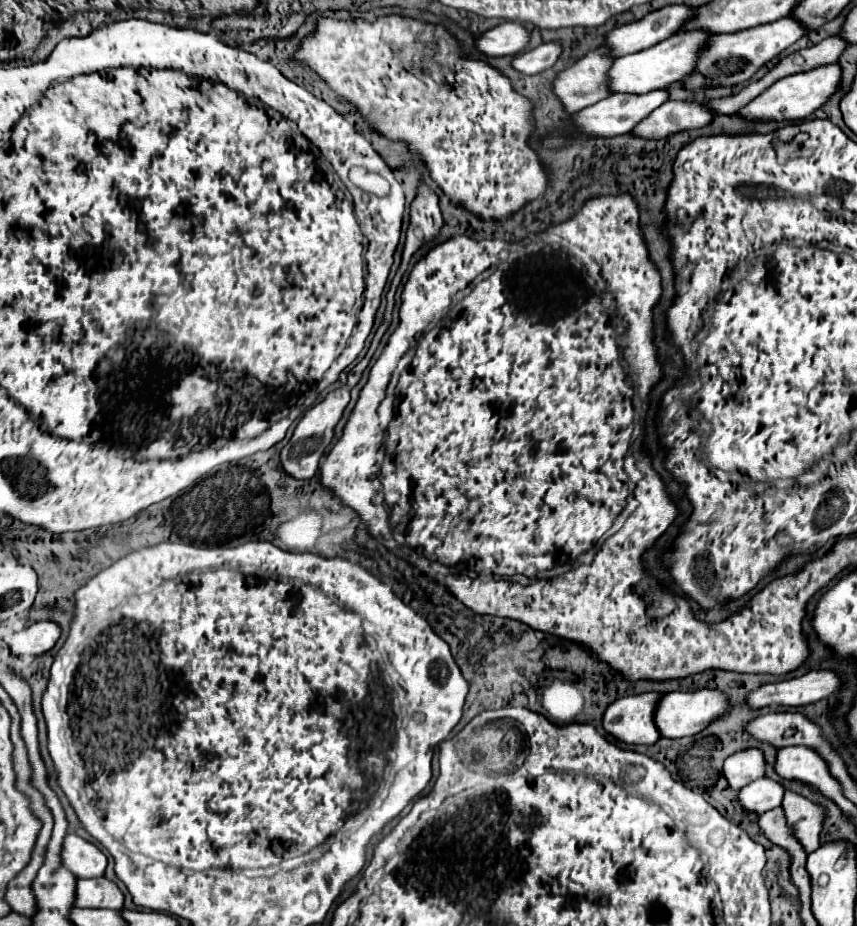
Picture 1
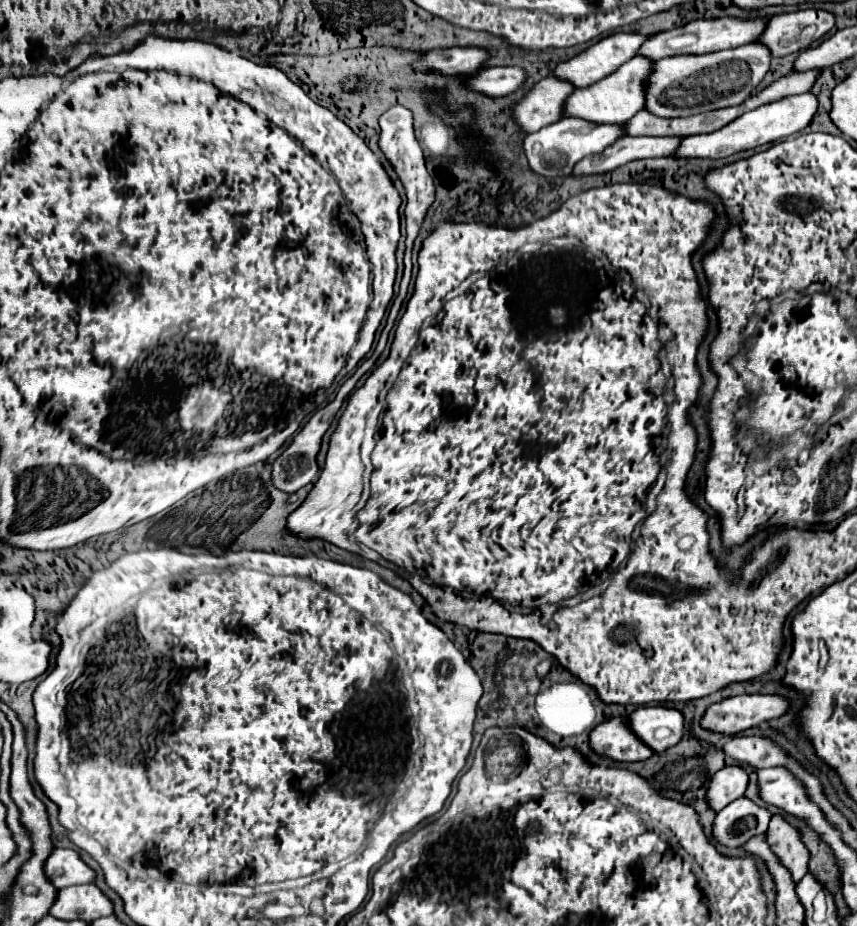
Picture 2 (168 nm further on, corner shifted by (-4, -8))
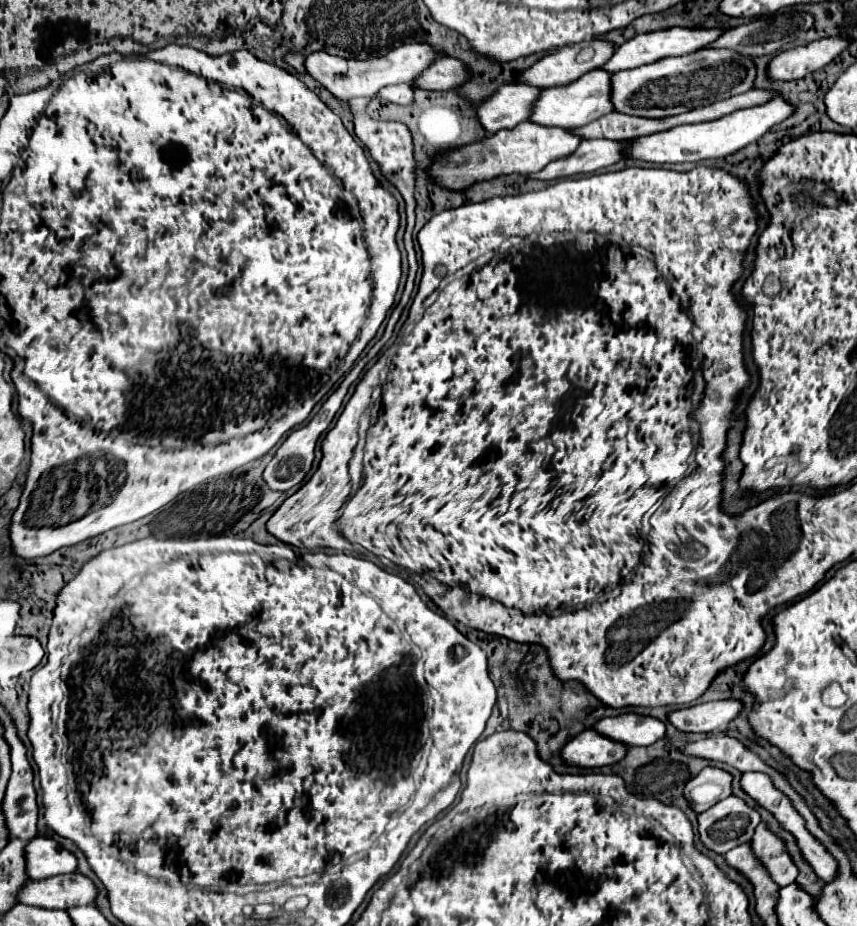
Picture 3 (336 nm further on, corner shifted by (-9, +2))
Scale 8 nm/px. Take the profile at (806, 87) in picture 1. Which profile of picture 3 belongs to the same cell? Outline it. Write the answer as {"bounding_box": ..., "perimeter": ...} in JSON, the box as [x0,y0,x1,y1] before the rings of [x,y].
{"bounding_box":[627,98,795,164],"perimeter":[[[773,98],[761,106],[737,110],[733,114],[727,114],[727,116],[711,120],[711,122],[685,124],[685,126],[675,126],[665,132],[641,136],[631,144],[631,148],[627,150],[627,156],[637,158],[637,160],[655,162],[655,164],[699,162],[699,160],[709,160],[709,158],[723,158],[723,156],[729,156],[753,142],[757,142],[773,126],[785,122],[793,112],[795,112],[795,104],[791,104],[785,98]]]}

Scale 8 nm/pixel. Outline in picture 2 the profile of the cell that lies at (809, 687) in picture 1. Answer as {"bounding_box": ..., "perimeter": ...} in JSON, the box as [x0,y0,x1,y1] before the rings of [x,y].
{"bounding_box":[700,696,788,734],"perimeter":[[[732,696],[712,704],[700,718],[700,726],[718,734],[738,734],[786,712],[788,700],[782,696]]]}

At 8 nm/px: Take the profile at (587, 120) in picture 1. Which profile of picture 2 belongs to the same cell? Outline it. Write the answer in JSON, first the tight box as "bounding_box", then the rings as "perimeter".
{"bounding_box":[522,118,622,178],"perimeter":[[[566,118],[566,120],[558,120],[550,126],[544,126],[538,132],[528,134],[522,142],[522,148],[528,158],[528,166],[536,174],[546,176],[546,178],[568,176],[578,160],[582,160],[584,156],[590,156],[590,154],[598,154],[606,146],[610,146],[610,142],[616,142],[622,136],[622,134],[618,134],[618,130],[622,130],[622,128],[620,126],[598,126],[592,122],[582,122],[578,118]]]}

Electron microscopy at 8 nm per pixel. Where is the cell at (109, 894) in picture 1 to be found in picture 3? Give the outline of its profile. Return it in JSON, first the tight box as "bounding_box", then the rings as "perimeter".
{"bounding_box":[19,872,97,910],"perimeter":[[[79,872],[37,880],[27,884],[19,892],[21,904],[46,909],[67,910],[74,906],[91,904],[95,902],[95,898],[97,898],[95,884]]]}

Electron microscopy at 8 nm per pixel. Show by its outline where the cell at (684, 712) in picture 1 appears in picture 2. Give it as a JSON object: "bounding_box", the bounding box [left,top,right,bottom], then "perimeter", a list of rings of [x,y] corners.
{"bounding_box":[628,706,682,752],"perimeter":[[[640,706],[628,716],[628,728],[652,752],[662,752],[682,738],[682,714],[664,706]]]}

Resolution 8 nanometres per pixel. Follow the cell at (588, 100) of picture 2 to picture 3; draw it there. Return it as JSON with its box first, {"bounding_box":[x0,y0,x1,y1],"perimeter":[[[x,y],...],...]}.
{"bounding_box":[531,70,615,128],"perimeter":[[[593,70],[581,76],[579,80],[565,84],[565,86],[551,86],[545,88],[535,104],[531,122],[543,124],[543,126],[561,126],[561,128],[581,128],[599,116],[615,112],[611,108],[611,72]]]}

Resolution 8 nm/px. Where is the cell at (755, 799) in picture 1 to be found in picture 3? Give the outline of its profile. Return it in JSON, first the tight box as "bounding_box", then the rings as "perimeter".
{"bounding_box":[699,796,761,854],"perimeter":[[[729,796],[699,814],[699,836],[709,850],[725,854],[749,842],[759,822],[761,814],[755,808],[739,796]]]}

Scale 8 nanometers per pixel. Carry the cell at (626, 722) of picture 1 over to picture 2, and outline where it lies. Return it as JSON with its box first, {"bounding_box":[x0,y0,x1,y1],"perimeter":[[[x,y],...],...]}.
{"bounding_box":[590,718,654,762],"perimeter":[[[612,718],[598,724],[590,732],[590,748],[596,754],[616,762],[640,762],[654,754],[650,748],[642,746],[630,730],[626,730],[626,718]]]}

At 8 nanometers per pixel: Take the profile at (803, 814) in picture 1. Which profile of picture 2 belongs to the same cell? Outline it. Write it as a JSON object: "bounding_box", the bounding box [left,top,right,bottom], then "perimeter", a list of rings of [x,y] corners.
{"bounding_box":[766,814,808,882],"perimeter":[[[780,814],[772,816],[766,830],[766,842],[776,854],[780,864],[788,868],[794,882],[800,882],[808,872],[808,850],[800,840],[800,832],[790,826]]]}

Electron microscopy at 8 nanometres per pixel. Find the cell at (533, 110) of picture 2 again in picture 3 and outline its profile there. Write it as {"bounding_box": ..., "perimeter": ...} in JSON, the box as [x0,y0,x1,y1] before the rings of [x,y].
{"bounding_box":[477,84,541,134],"perimeter":[[[503,84],[489,100],[477,108],[479,122],[491,134],[511,130],[531,118],[531,108],[539,100],[541,88],[531,84]]]}

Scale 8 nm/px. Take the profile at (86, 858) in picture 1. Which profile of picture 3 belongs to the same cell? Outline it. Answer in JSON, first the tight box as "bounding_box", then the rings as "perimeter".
{"bounding_box":[25,836,77,878],"perimeter":[[[37,836],[27,844],[25,852],[27,874],[47,874],[47,878],[51,878],[77,870],[77,856],[61,848],[53,838]]]}

